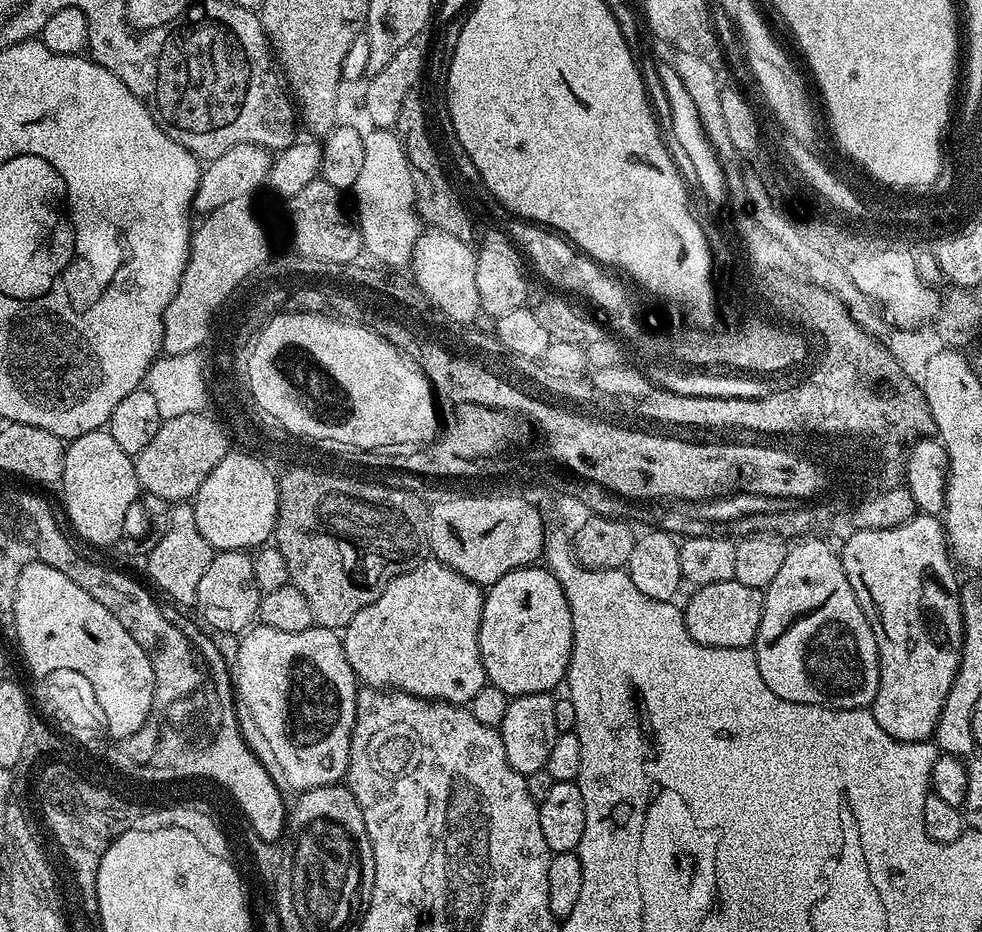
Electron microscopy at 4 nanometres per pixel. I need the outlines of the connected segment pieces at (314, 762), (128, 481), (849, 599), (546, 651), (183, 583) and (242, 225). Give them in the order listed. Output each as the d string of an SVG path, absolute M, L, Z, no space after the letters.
M257 623L239 637L238 660L234 667L234 695L240 717L240 733L248 743L249 750L266 766L266 770L274 778L274 782L285 793L299 794L311 788L321 788L331 784L339 784L347 777L350 762L350 738L352 727L356 721L356 693L358 681L352 673L350 662L346 662L343 639L333 629L313 626L306 630L298 630L298 634L285 634L282 630L274 630L270 626Z
M106 430L82 434L64 450L64 473L60 479L64 488L64 508L68 511L71 531L92 544L112 544L124 536L122 518L126 510L141 495L133 457L121 450L118 442Z
M804 538L793 543L786 562L782 562L782 570L778 570L774 582L763 589L762 622L754 645L758 674L762 674L762 682L766 682L778 698L786 698L786 702L822 704L835 709L868 708L878 694L880 681L878 642L850 586L850 578L846 578L837 549L816 539L820 538Z
M544 566L519 568L494 582L487 589L480 623L480 653L484 663L484 674L487 683L498 686L509 698L551 693L565 683L568 675L568 663L572 657L572 615L566 602L566 594Z
M181 502L167 513L169 520L168 529L164 537L158 539L152 545L152 551L147 553L148 576L165 592L167 599L176 606L195 605L198 598L198 582L202 582L202 574L210 566L214 549L202 538L198 526L194 520L192 504Z
M248 198L226 202L226 206L207 213L201 219L204 220L201 224L199 221L198 227L192 235L192 249L188 252L188 265L180 279L180 286L170 302L170 306L164 311L163 355L177 356L203 349L208 344L204 336L205 332L208 332L209 313L216 308L225 293L229 292L229 289L236 284L237 280L240 280L241 276L257 265L269 263L268 251L271 250L272 244L268 241L268 228L264 225L263 218L256 213L252 202Z

